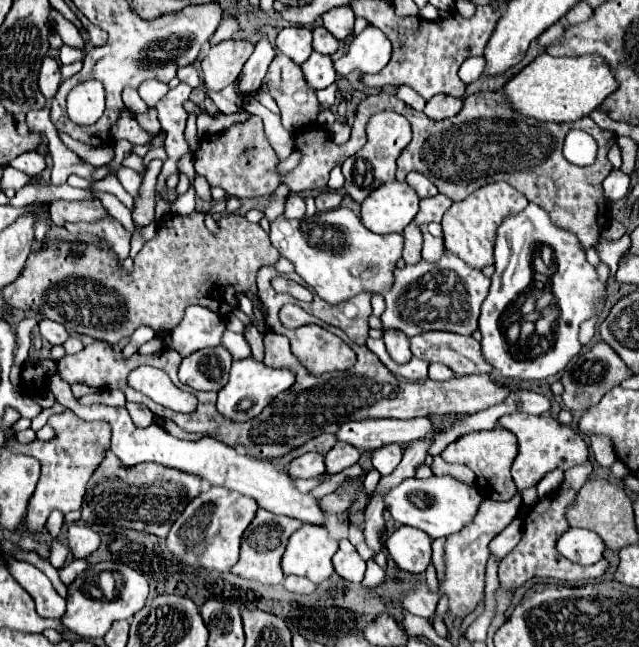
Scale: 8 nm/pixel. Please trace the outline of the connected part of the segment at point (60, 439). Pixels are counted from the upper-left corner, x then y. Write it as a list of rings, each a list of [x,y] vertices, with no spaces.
[[[71,411],[61,413],[61,415],[51,415],[48,423],[55,429],[55,437],[49,441],[35,439],[31,443],[19,443],[15,437],[9,437],[5,443],[7,451],[33,455],[35,459],[41,461],[41,467],[45,469],[45,477],[39,479],[37,489],[27,507],[25,521],[27,521],[27,529],[31,533],[43,531],[45,521],[51,511],[59,509],[61,513],[69,513],[69,511],[77,511],[81,507],[85,483],[87,483],[91,471],[95,471],[95,467],[101,463],[103,451],[109,447],[109,435],[111,435],[107,423],[87,423]]]

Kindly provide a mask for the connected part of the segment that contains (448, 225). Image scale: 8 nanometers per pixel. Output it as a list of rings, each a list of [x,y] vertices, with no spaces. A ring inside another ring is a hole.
[[[491,183],[481,189],[477,189],[467,199],[453,203],[451,209],[445,213],[441,225],[443,225],[443,239],[445,249],[459,259],[463,259],[469,267],[483,269],[487,265],[493,265],[493,245],[497,237],[499,225],[505,221],[507,215],[517,215],[527,205],[527,197],[513,189],[509,183]]]

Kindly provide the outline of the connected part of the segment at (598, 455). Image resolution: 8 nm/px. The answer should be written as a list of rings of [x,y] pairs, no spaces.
[[[591,437],[591,451],[601,467],[611,467],[617,461],[613,443],[609,443],[609,439],[605,437]]]

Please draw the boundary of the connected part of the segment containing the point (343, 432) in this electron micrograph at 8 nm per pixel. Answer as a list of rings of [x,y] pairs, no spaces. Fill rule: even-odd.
[[[431,417],[415,419],[367,419],[367,421],[347,421],[337,431],[337,439],[351,443],[359,451],[375,451],[383,445],[399,443],[407,445],[411,439],[425,437],[433,429]]]

